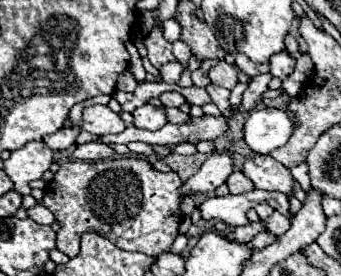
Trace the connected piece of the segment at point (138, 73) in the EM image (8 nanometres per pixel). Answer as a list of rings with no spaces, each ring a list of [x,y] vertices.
[[[129,41],[126,44],[126,48],[128,52],[131,54],[130,63],[129,63],[129,70],[135,76],[135,79],[138,83],[145,82],[146,78],[146,71],[143,67],[141,57],[138,53],[137,48],[135,47],[134,43]]]

